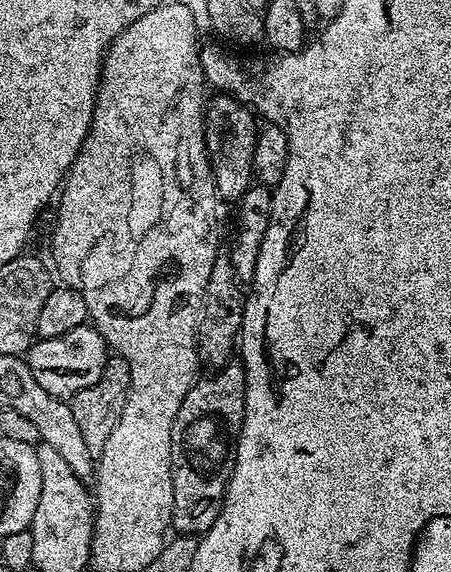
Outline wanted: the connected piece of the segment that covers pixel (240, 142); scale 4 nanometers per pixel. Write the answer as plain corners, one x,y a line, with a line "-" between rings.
216,95
209,100
204,115
204,148
212,163
212,178
216,184
216,196
221,202
239,202
240,196
254,184
252,160
258,132
258,117
249,106
235,97

